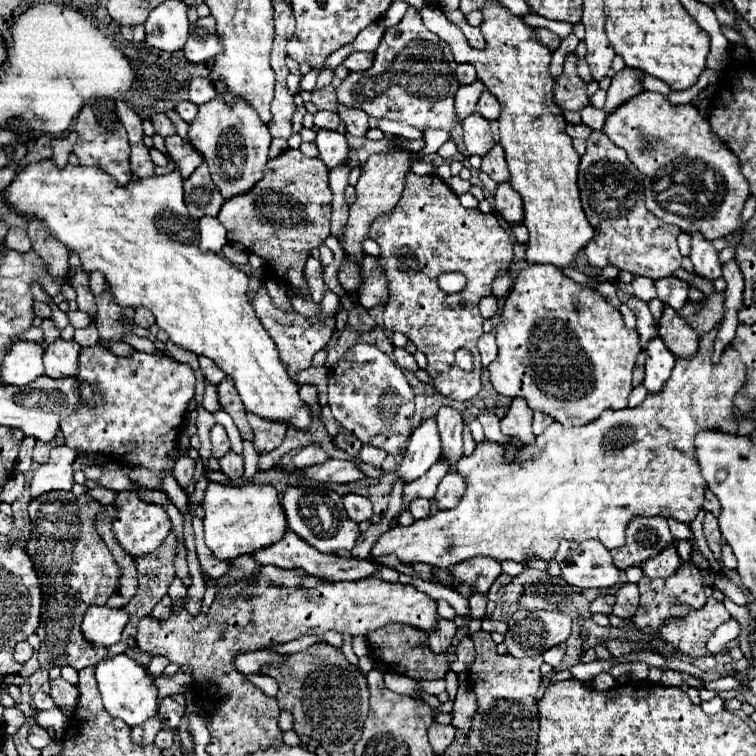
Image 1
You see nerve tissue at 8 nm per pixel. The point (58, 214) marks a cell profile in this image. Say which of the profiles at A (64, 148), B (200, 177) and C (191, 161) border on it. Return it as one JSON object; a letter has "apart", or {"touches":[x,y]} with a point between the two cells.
{"A":{"touches":[58,165]},"B":{"touches":[186,204]},"C":{"touches":[180,174]}}

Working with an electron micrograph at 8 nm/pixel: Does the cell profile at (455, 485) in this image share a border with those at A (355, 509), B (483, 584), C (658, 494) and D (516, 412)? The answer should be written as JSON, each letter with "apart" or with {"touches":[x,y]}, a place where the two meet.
{"A":"apart","B":"apart","C":{"touches":[461,495]},"D":"apart"}

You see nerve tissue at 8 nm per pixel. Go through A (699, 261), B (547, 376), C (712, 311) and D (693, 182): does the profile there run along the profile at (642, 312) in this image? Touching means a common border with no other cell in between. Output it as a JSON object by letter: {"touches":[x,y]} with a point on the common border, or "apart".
{"A":"apart","B":{"touches":[638,339]},"C":"apart","D":"apart"}

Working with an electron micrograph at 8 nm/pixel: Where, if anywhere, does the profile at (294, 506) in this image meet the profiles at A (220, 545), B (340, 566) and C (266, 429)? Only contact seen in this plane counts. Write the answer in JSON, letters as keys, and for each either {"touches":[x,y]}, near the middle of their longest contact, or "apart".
{"A":{"touches":[285,512]},"B":{"touches":[308,543]},"C":"apart"}

